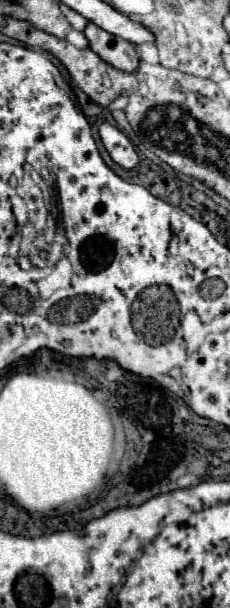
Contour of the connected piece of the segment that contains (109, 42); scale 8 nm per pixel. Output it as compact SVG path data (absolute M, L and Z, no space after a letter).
M89 23L85 27L85 37L89 39L89 47L109 65L113 65L119 71L135 73L139 69L139 55L135 51L133 43L127 43L125 39L119 39L101 27L95 27L95 23Z

